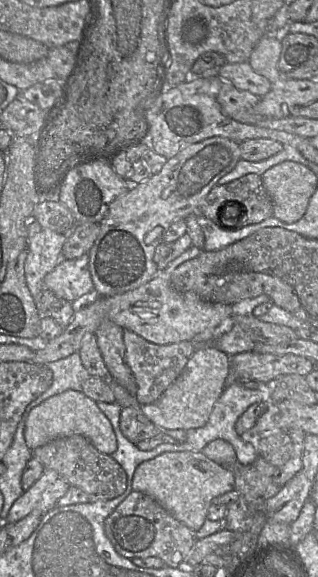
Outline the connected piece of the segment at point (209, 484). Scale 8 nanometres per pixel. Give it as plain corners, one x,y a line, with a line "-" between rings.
202,451
165,452
142,462
135,470
132,488
157,501
175,519
197,532
207,518
212,500
235,488
230,468
210,460

